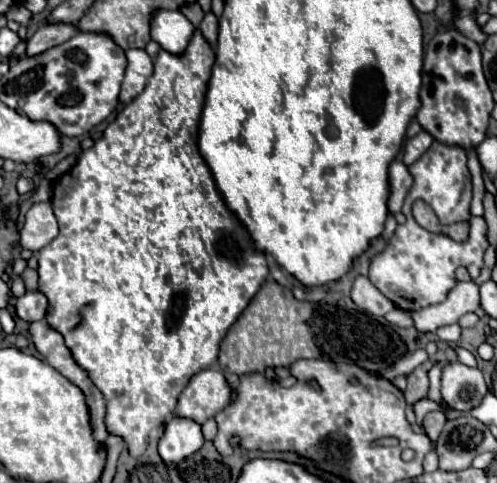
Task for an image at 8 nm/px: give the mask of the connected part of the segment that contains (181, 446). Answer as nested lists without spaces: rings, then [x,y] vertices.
[[[172,418],[166,426],[162,440],[158,442],[158,452],[164,462],[178,464],[184,456],[198,452],[204,444],[200,426],[188,418]]]

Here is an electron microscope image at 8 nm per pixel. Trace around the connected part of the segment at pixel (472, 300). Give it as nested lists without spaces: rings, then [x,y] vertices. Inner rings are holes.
[[[458,282],[444,302],[416,312],[416,328],[418,332],[436,332],[442,326],[456,324],[460,316],[476,312],[478,306],[480,306],[478,286],[474,282]]]

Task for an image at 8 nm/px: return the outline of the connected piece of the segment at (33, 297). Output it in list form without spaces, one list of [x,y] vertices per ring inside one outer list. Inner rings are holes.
[[[40,290],[26,292],[16,302],[16,314],[18,314],[18,318],[22,318],[26,322],[44,320],[46,310],[48,310],[48,298]]]

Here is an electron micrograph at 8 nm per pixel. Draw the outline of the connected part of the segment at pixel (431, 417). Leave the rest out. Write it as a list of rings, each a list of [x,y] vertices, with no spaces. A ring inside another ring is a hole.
[[[428,412],[428,414],[426,414],[426,418],[424,418],[424,428],[426,428],[430,440],[436,440],[436,438],[438,438],[438,434],[440,434],[442,428],[444,428],[444,424],[446,424],[444,412]]]

